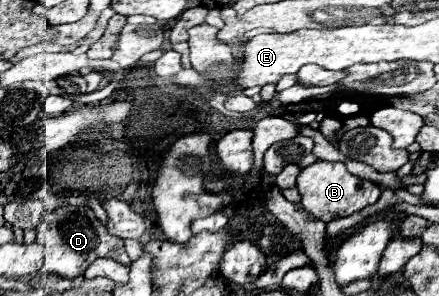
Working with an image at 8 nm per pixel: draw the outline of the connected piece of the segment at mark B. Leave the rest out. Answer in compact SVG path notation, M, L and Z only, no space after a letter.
M320 159L298 175L296 187L302 197L300 199L302 209L306 209L310 215L314 215L316 219L320 219L324 223L336 219L336 217L348 217L356 211L362 211L364 207L376 203L382 193L382 189L376 183L358 179L352 173L348 173L344 163L330 163L330 161L320 161Z

